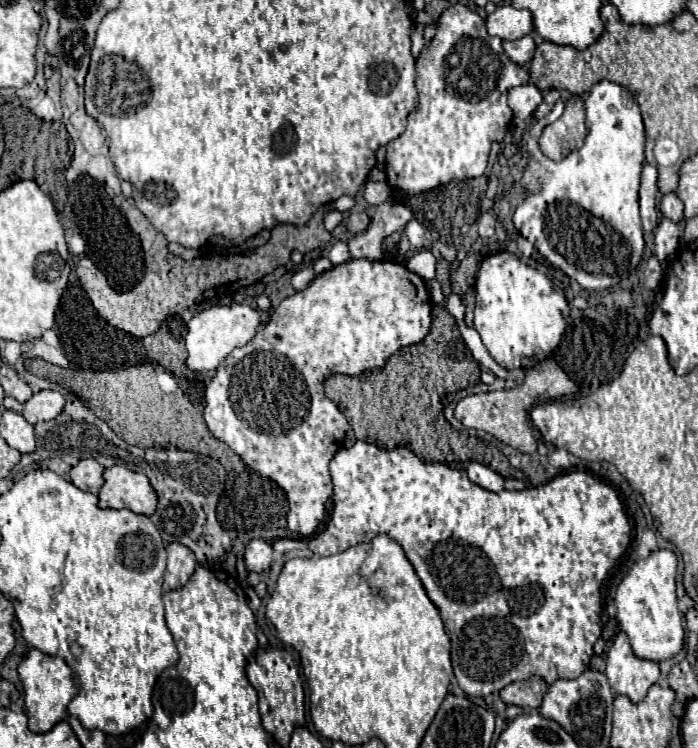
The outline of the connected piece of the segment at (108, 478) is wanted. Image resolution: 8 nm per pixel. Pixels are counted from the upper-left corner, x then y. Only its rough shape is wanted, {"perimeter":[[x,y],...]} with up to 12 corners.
{"perimeter":[[126,466],[104,470],[100,508],[150,516],[156,492]]}

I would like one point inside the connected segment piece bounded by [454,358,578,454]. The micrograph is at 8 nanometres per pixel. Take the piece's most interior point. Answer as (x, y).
(505, 414)

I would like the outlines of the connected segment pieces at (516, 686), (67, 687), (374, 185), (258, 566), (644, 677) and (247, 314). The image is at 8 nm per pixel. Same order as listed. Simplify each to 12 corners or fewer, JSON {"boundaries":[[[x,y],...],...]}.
{"boundaries":[[[540,676],[500,690],[504,704],[538,708],[548,684]],[[30,648],[18,664],[32,732],[66,718],[68,664]],[[368,180],[364,200],[368,204],[382,204],[392,196],[386,182]],[[250,540],[244,560],[250,572],[266,572],[272,564],[272,546]],[[620,632],[606,656],[616,694],[638,704],[658,682],[656,662],[636,658]],[[244,304],[212,306],[188,322],[186,366],[214,370],[256,336]]]}

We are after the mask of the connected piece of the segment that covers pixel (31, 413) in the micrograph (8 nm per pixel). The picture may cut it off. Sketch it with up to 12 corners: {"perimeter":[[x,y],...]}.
{"perimeter":[[36,392],[24,404],[6,396],[4,406],[30,424],[56,418],[64,396]]}

